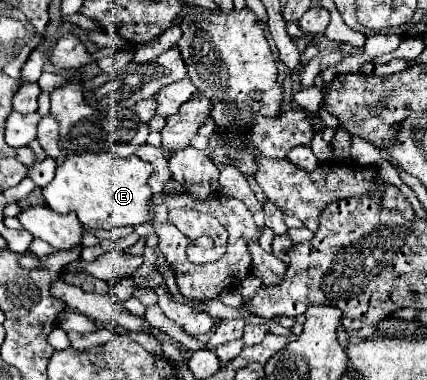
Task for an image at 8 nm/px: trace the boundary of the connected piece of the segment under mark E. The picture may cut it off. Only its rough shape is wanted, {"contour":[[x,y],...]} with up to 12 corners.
{"contour":[[74,153],[42,187],[84,227],[148,223],[152,165]]}

